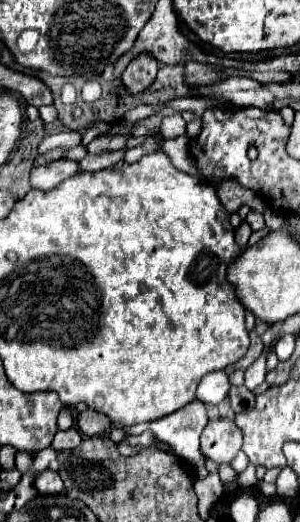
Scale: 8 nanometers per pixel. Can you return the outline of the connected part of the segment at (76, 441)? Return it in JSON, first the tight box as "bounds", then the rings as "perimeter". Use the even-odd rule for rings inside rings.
{"bounds":[52,427,82,451],"perimeter":[[[72,427],[68,431],[58,431],[54,435],[54,441],[52,441],[52,449],[56,451],[64,451],[64,449],[72,449],[72,447],[78,447],[82,443],[82,437],[80,433]]]}

